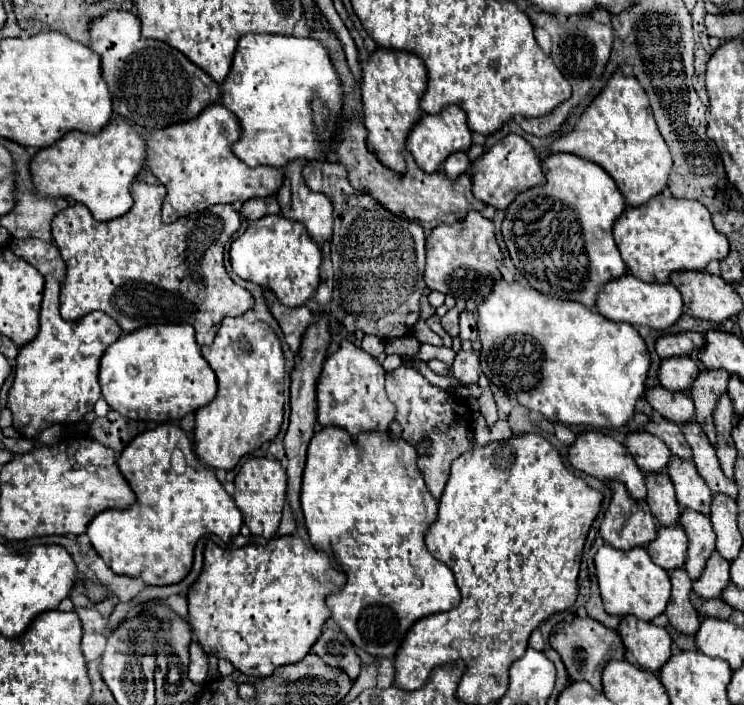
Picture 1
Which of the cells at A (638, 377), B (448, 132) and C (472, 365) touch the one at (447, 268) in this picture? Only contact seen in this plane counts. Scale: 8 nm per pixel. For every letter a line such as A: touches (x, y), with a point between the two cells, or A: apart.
A: touches (491, 291)
B: apart
C: apart

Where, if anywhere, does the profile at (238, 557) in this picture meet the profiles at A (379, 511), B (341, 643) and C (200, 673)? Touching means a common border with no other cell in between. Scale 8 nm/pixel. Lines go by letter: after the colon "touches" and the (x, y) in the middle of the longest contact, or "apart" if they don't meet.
A: touches (333, 592)
B: touches (317, 638)
C: touches (201, 646)

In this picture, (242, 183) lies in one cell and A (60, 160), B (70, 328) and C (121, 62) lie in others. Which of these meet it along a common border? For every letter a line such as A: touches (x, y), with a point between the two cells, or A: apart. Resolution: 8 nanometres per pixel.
A: touches (146, 152)
B: apart
C: touches (185, 122)

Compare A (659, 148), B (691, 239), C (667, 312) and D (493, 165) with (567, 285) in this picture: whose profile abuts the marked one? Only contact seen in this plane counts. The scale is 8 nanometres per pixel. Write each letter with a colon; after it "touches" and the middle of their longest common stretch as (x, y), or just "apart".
A: touches (599, 167)
B: touches (615, 242)
C: touches (605, 284)
D: touches (530, 187)

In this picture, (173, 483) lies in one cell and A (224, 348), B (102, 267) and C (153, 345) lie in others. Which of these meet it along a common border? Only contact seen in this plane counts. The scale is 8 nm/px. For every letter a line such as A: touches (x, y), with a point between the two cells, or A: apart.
A: touches (199, 457)
B: apart
C: touches (168, 420)

